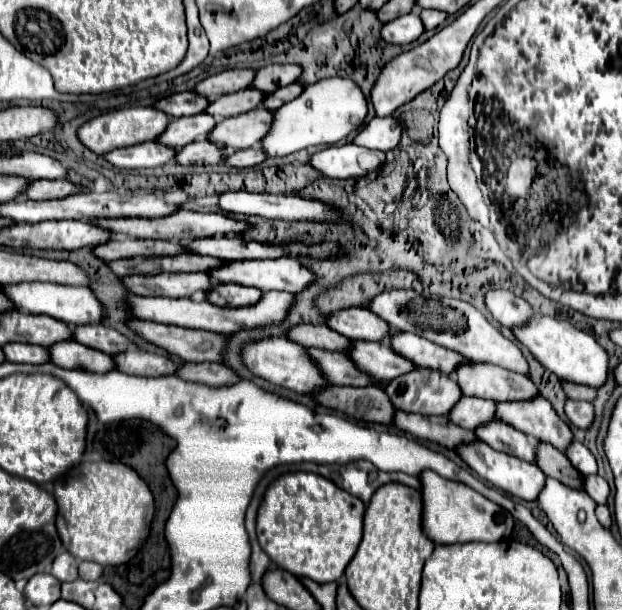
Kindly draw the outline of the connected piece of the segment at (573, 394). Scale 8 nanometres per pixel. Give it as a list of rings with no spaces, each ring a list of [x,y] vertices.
[[[561,380],[563,384],[563,390],[565,394],[571,398],[571,400],[587,400],[587,402],[593,402],[595,400],[595,388],[587,388],[585,384],[571,384],[567,380]]]

